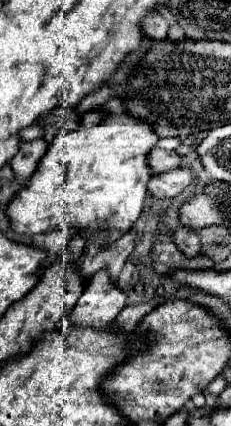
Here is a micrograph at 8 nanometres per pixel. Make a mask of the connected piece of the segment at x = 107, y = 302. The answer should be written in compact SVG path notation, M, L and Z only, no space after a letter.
M98 271L84 287L82 297L68 315L70 323L88 327L106 327L126 307L128 295L116 287L108 271Z

